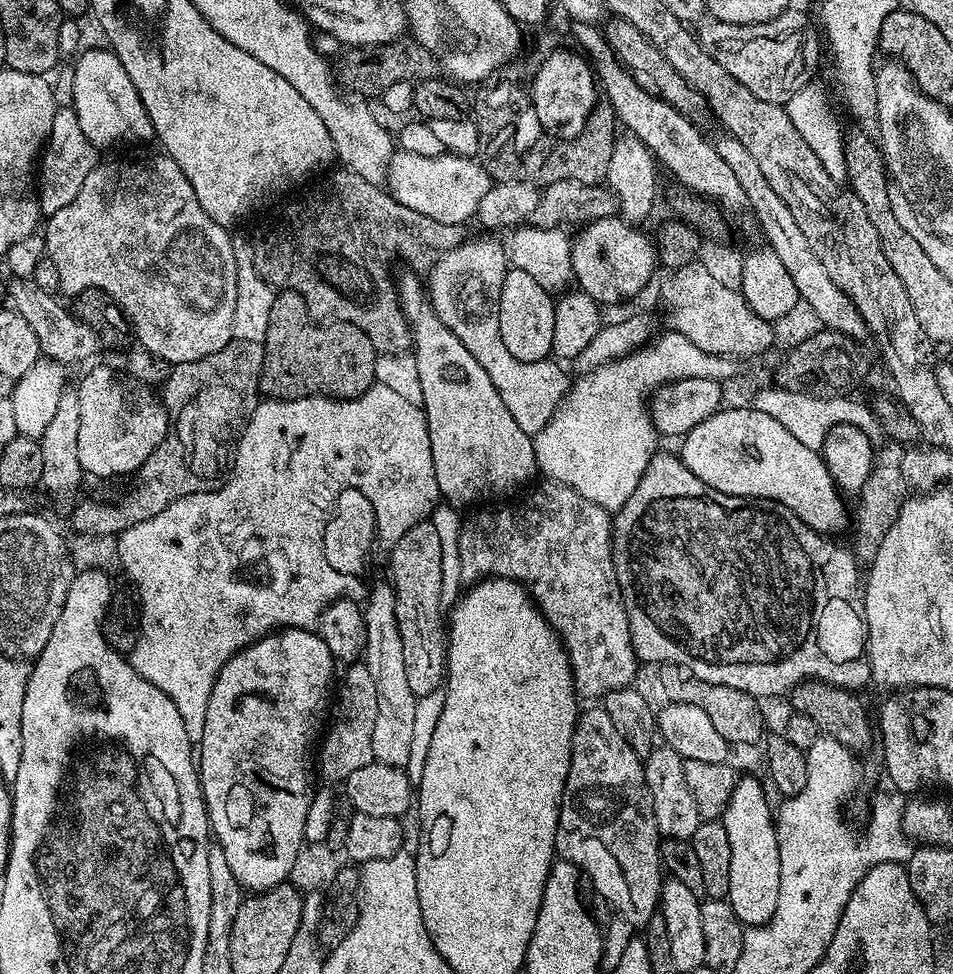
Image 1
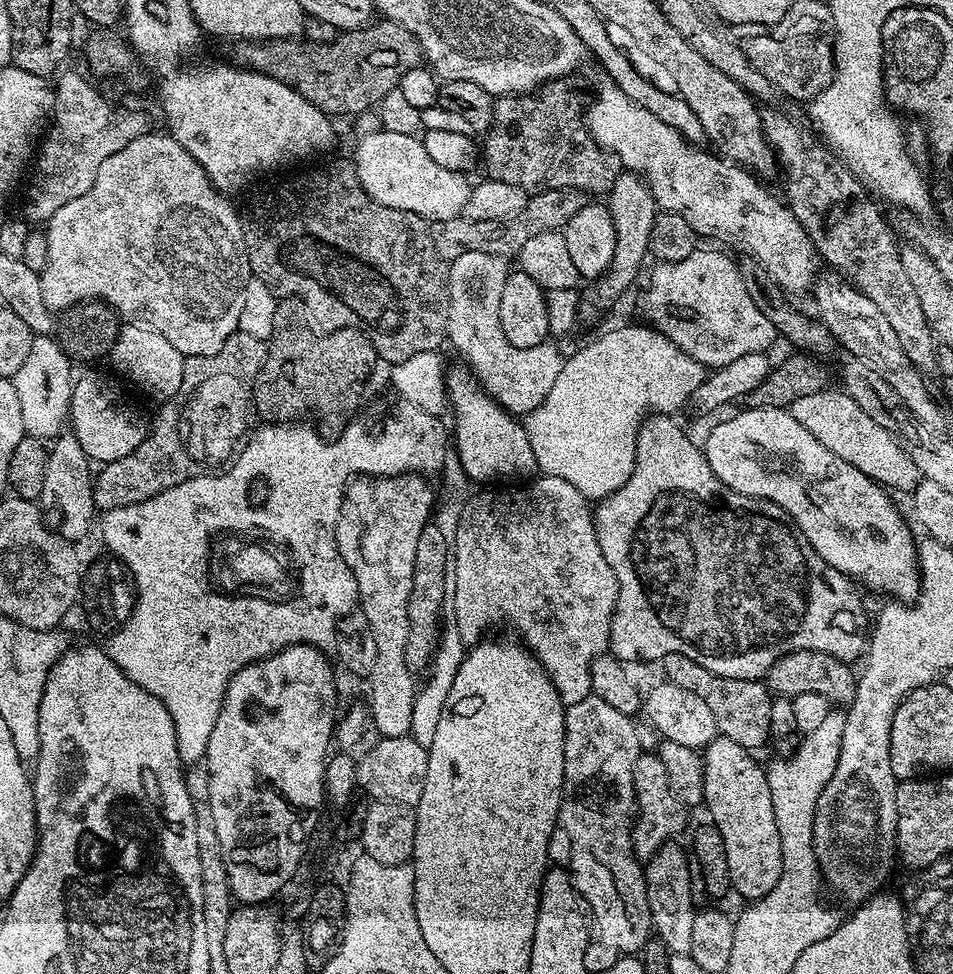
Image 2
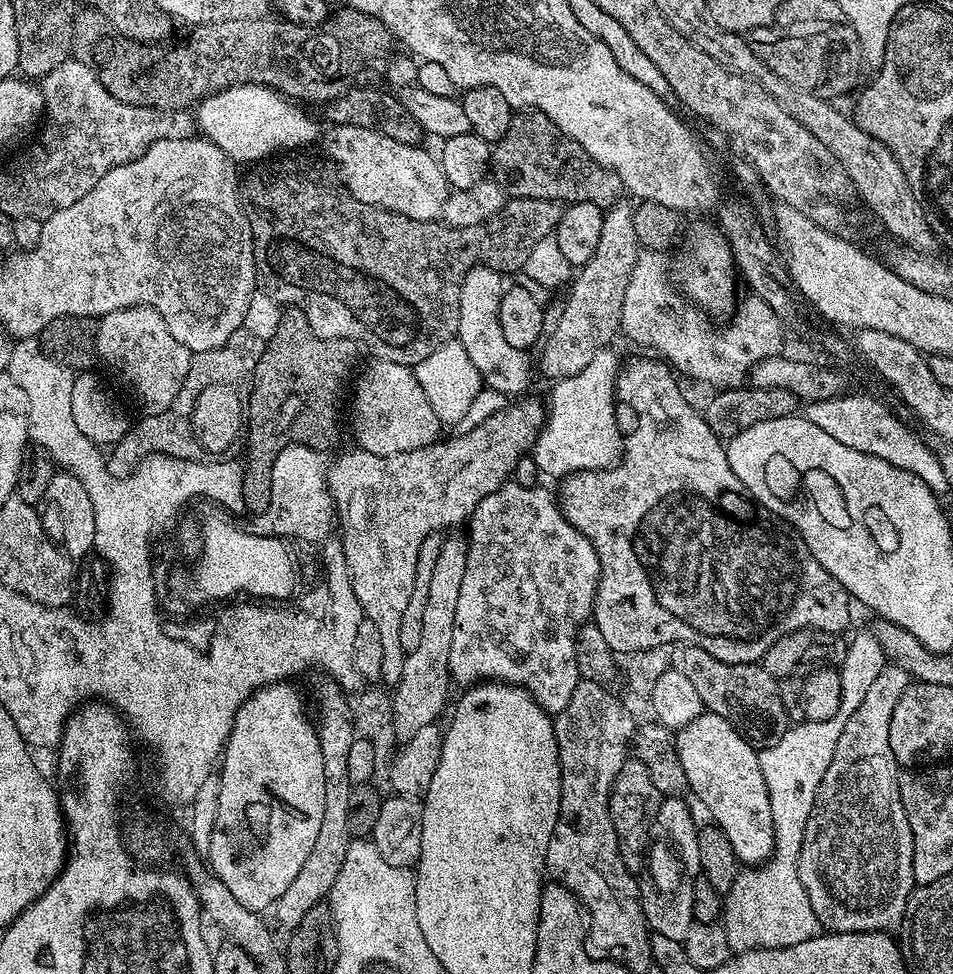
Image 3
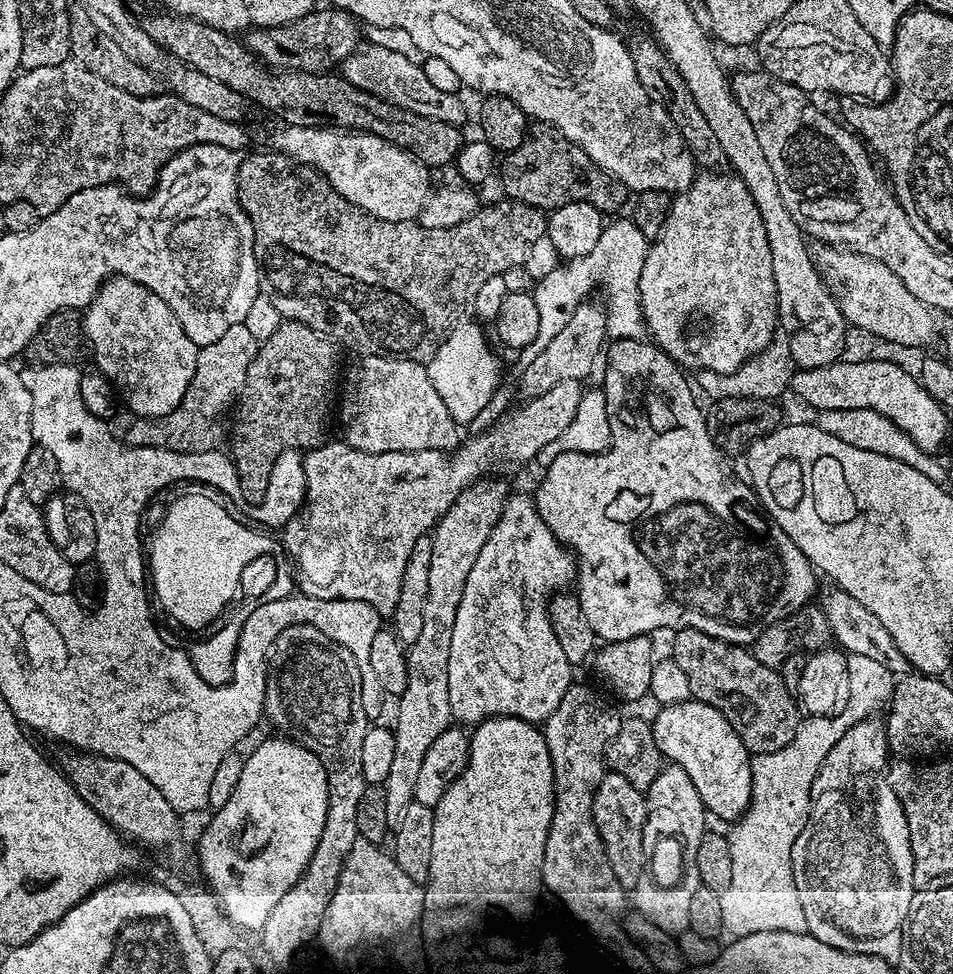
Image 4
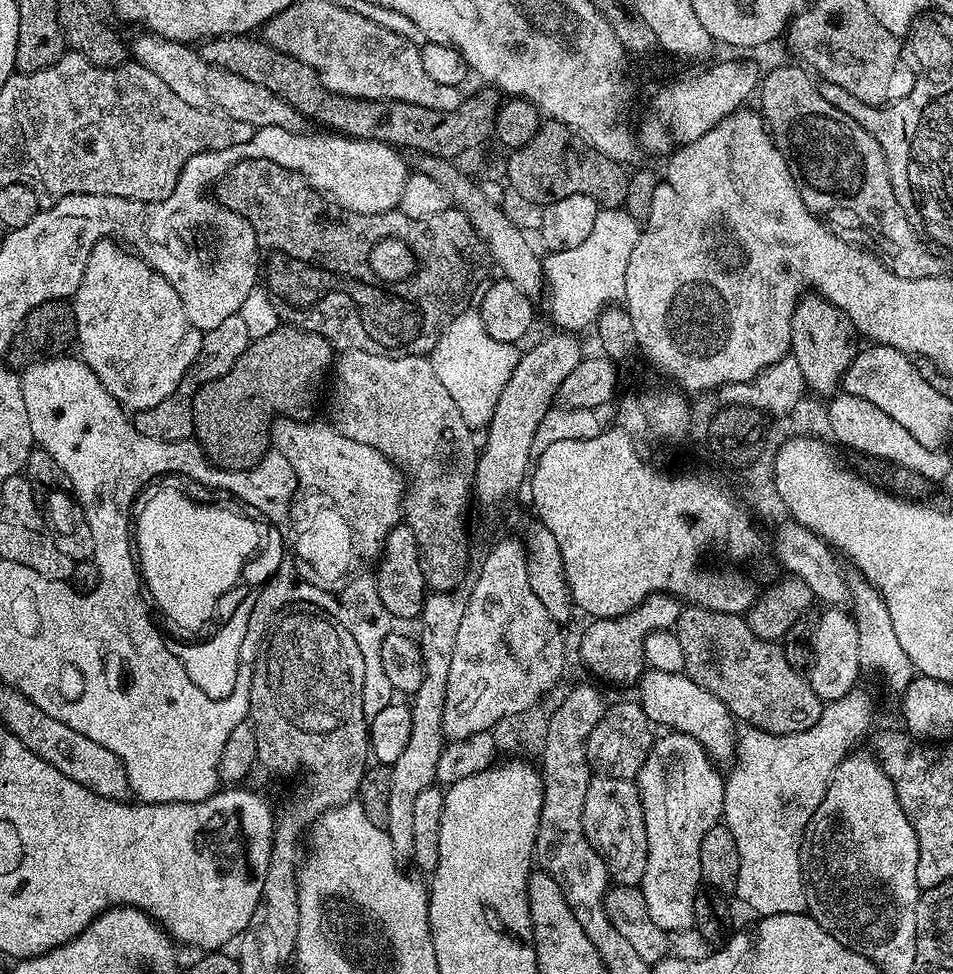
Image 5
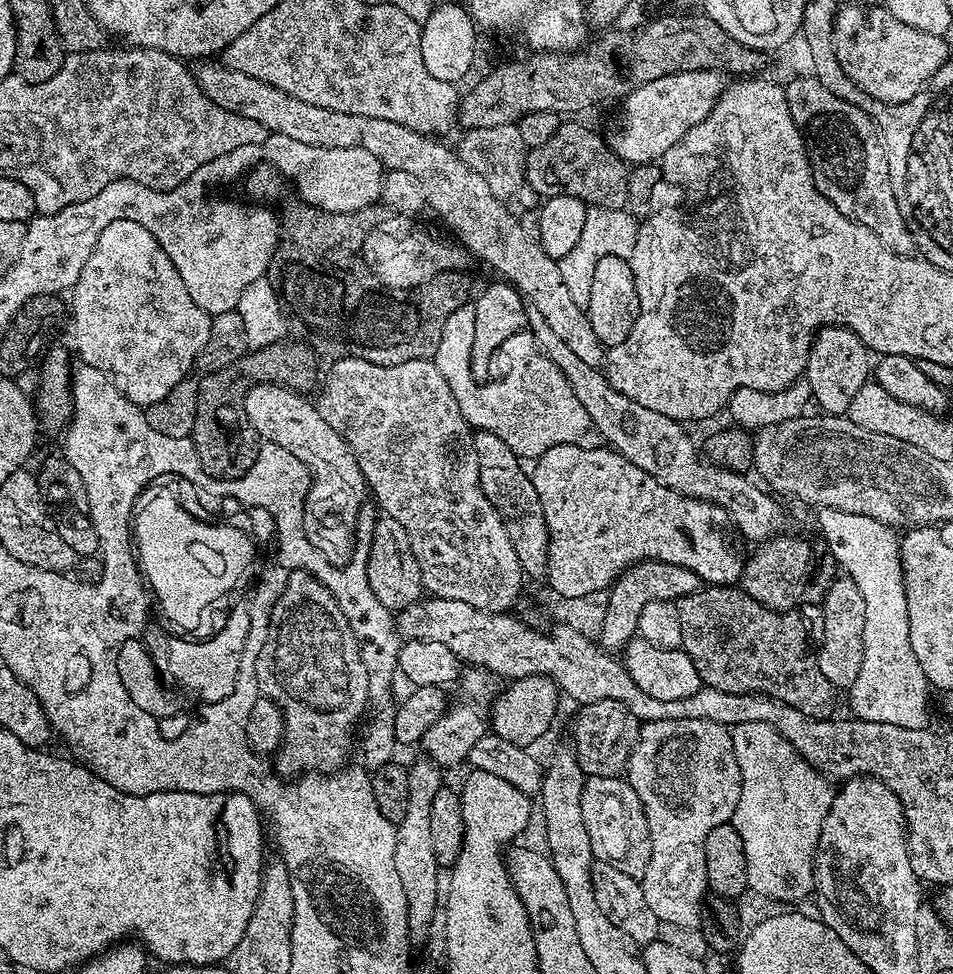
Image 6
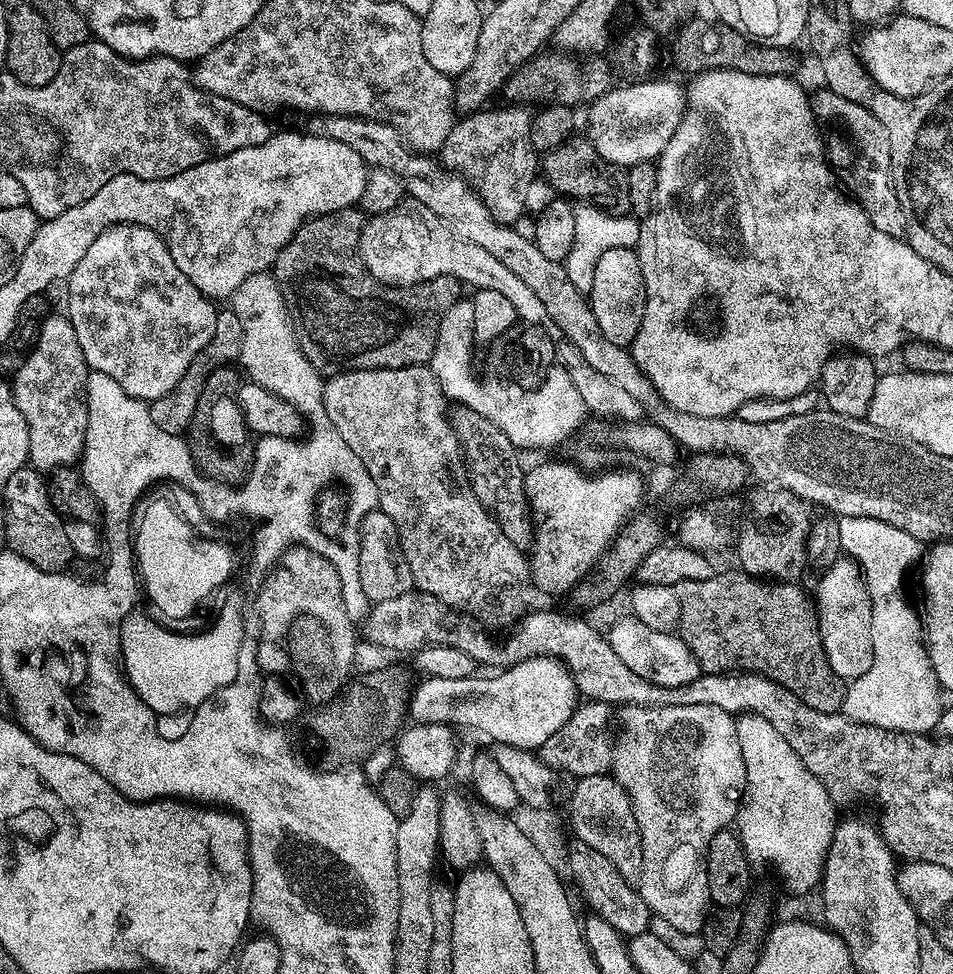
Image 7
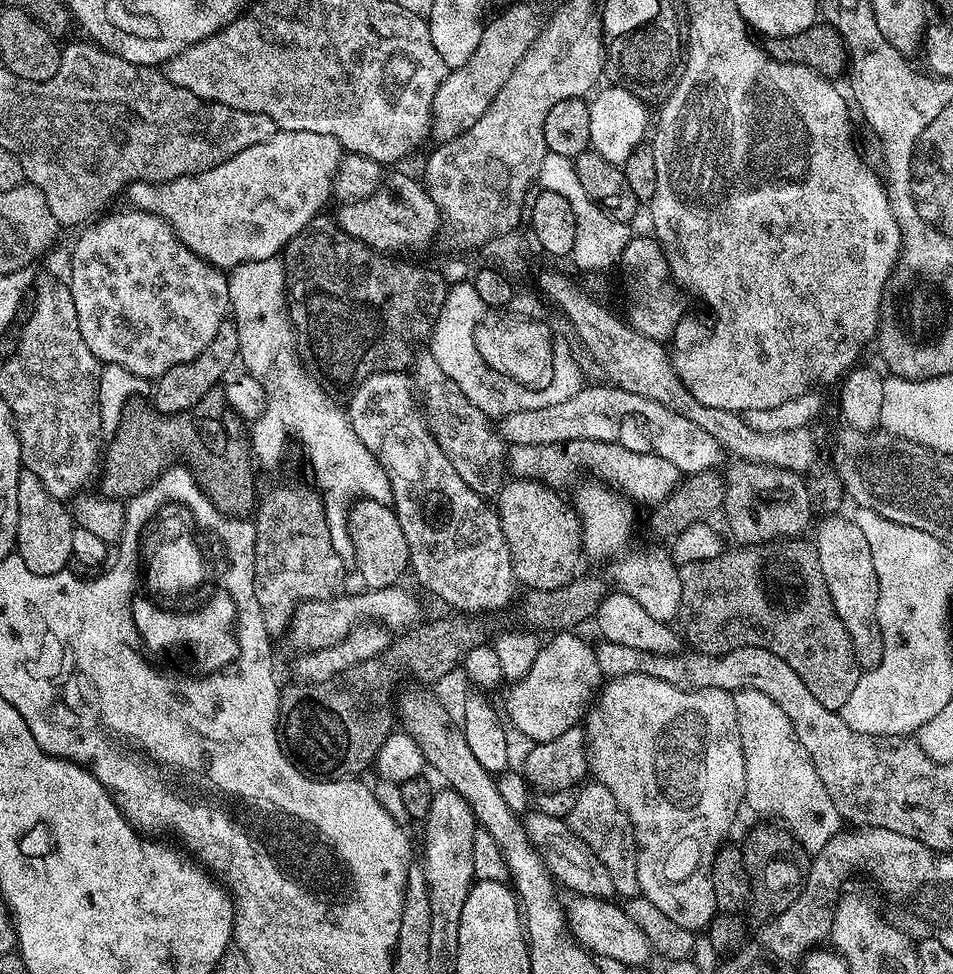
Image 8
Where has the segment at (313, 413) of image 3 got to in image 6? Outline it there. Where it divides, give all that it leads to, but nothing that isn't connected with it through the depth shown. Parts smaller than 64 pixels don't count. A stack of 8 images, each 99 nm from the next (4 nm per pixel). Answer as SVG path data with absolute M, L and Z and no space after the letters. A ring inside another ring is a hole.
M285 338L279 344L272 345L270 350L249 351L242 358L230 362L230 366L201 375L198 380L198 410L190 439L204 473L216 480L237 480L254 466L258 455L258 437L254 429L248 427L242 411L244 395L253 386L280 384L293 392L308 394L313 391L316 374L308 345Z

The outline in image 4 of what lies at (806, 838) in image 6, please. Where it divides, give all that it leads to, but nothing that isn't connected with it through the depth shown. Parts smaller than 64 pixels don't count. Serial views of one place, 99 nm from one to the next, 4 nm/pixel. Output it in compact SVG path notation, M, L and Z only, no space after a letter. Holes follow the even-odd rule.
M862 654L848 656L848 677L850 678L850 698L846 702L846 710L838 716L808 716L801 723L798 734L782 750L761 752L752 756L752 800L748 804L743 816L731 825L730 858L734 858L734 878L730 878L730 886L721 892L722 922L724 932L733 936L758 934L762 930L786 930L787 932L806 932L806 910L802 902L802 894L796 885L794 870L792 869L792 851L794 842L798 842L798 834L808 821L808 814L812 810L814 793L812 787L820 767L824 765L826 754L834 750L834 742L850 730L858 722L875 717L889 707L888 699L896 692L897 673L886 670L879 662L865 658Z

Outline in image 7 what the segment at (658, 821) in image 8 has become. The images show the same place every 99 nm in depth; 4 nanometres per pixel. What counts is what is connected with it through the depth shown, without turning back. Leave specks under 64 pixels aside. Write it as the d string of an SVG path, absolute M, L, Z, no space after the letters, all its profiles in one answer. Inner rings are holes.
M633 702L619 709L620 728L624 733L615 737L610 772L622 786L622 790L626 790L626 794L630 798L634 818L638 822L638 834L642 838L642 878L638 885L640 895L643 896L653 913L666 918L666 922L670 922L670 926L675 926L677 930L686 930L686 934L703 933L704 917L710 908L706 854L710 846L710 838L714 838L714 834L725 831L735 821L739 813L744 790L744 763L742 762L742 750L738 750L736 716L733 713L710 704L671 703L664 704L661 708L640 708L644 706Z

